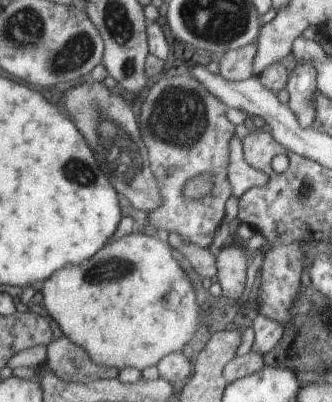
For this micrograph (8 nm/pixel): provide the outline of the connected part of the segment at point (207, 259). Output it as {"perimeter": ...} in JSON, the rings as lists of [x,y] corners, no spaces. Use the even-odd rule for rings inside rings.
{"perimeter":[[[170,233],[168,243],[178,250],[203,278],[211,278],[217,275],[217,256],[210,254],[210,250],[206,247],[187,243],[180,235]]]}

